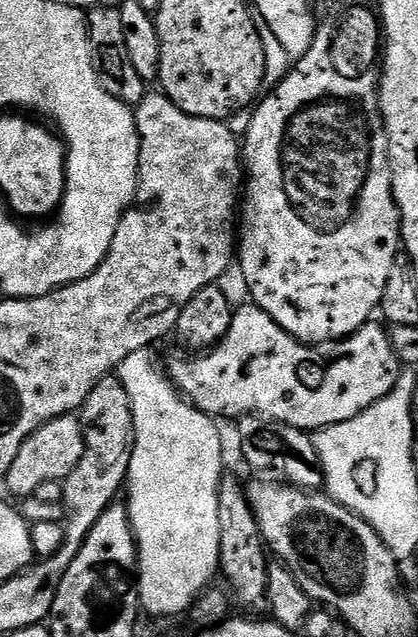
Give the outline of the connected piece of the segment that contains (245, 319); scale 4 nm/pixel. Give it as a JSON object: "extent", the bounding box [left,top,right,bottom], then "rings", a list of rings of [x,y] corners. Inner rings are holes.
{"extent":[164,303,400,431],"rings":[[[247,303],[241,307],[234,309],[234,318],[228,327],[228,331],[222,337],[222,340],[214,346],[213,349],[203,352],[201,355],[186,355],[190,357],[174,357],[170,362],[165,362],[164,368],[174,383],[174,388],[201,413],[209,413],[215,419],[223,419],[222,417],[231,417],[237,419],[247,415],[261,415],[270,417],[273,421],[280,423],[288,423],[297,429],[307,431],[317,431],[319,429],[328,428],[336,423],[344,423],[351,421],[356,415],[360,415],[368,407],[372,407],[372,403],[376,403],[380,399],[384,399],[384,395],[388,395],[388,391],[392,391],[392,387],[398,381],[400,366],[396,359],[396,351],[392,351],[392,343],[388,343],[388,335],[383,326],[374,325],[375,323],[367,323],[361,325],[350,337],[345,337],[342,341],[329,341],[323,345],[306,345],[302,341],[297,341],[292,335],[288,335],[288,331],[284,331],[275,323],[272,318],[258,308],[253,303]]]}

